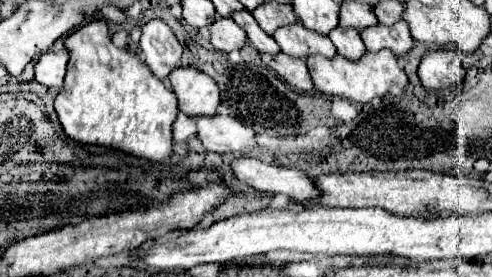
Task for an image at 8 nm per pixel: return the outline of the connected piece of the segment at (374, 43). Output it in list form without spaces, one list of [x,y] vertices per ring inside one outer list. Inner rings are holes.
[[[399,20],[393,26],[377,24],[377,26],[365,28],[361,32],[361,38],[363,38],[369,52],[377,52],[377,50],[387,48],[395,56],[405,56],[415,46],[415,40],[409,34],[409,26],[403,20]]]

